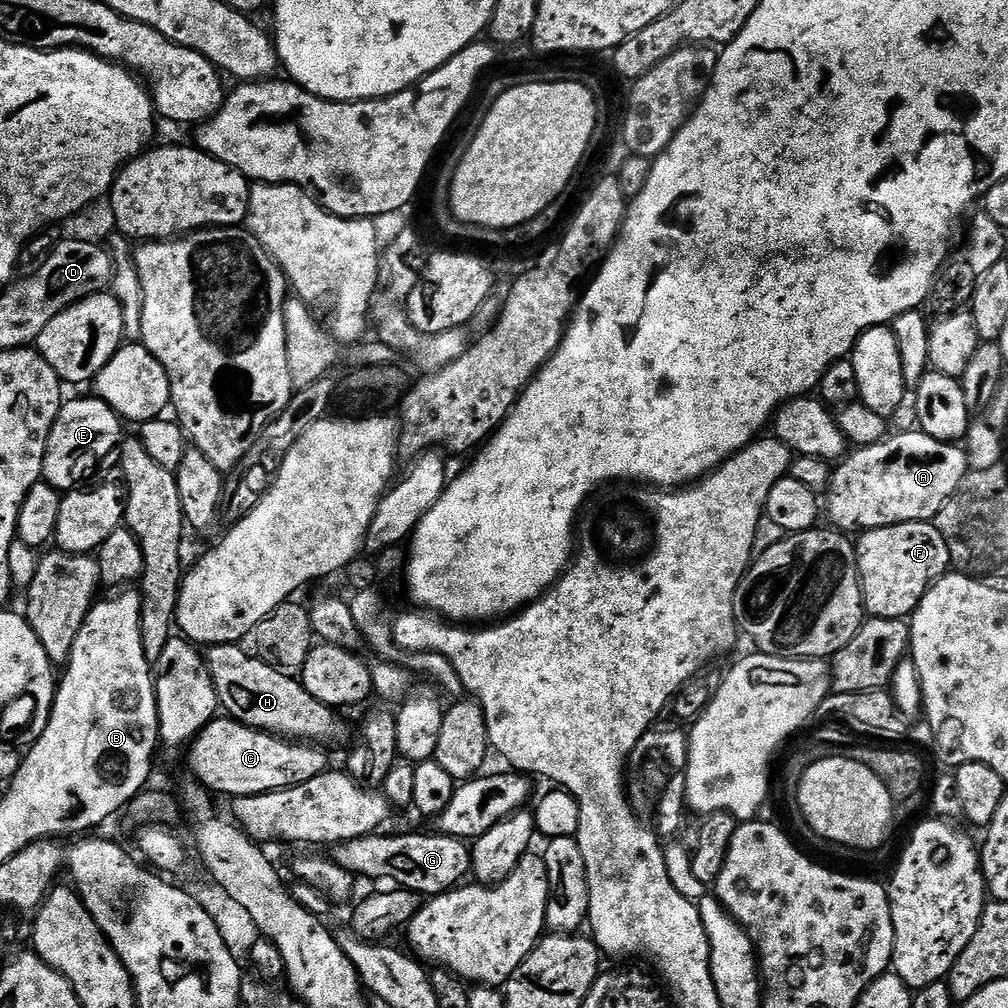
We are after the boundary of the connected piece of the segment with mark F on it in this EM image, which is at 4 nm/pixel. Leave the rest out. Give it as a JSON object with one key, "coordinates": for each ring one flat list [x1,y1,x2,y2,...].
{"coordinates":[[911,520,901,524,891,524,881,528,869,528,859,533,860,540,855,541,856,565,860,575,860,589,864,599,864,611,869,617,878,620,904,620,911,617,922,602,932,585,947,576,952,568,950,550,946,538,936,529,935,523,927,520]]}

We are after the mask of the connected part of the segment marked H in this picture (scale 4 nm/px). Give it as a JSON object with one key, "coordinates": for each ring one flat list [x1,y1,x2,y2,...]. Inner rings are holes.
{"coordinates":[[213,644,207,649,206,663,210,670,210,678,214,682,216,697,220,699,220,708,231,719,237,720,251,728,257,728,259,732,270,732,293,742,311,742,316,746,329,746,328,744,340,744,348,736,348,724,340,717,337,709,318,702,314,694,307,692,295,675,287,671,268,665,260,660,258,655,249,653,240,644]]}

